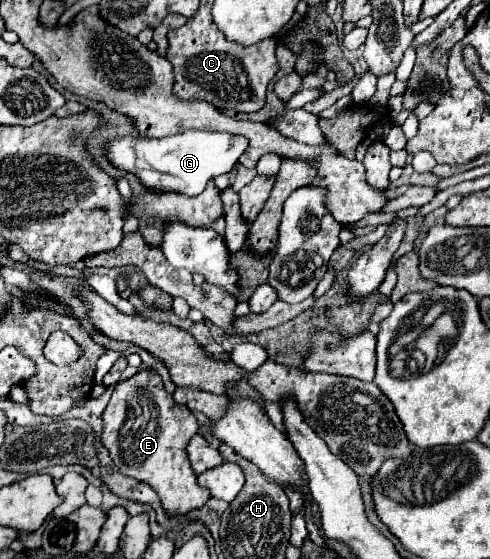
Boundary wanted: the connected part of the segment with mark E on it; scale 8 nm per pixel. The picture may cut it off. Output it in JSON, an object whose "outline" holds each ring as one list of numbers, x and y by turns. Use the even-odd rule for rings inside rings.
{"outline":[[146,369,120,381,102,413,102,421,102,443,108,447,116,467,124,475,152,485,168,513,188,513,190,509,206,503,210,491,206,491,206,487,198,487,198,475,194,475,186,455,188,441,200,429,198,419,190,409,186,409,186,405,178,405,172,399,156,371]]}

